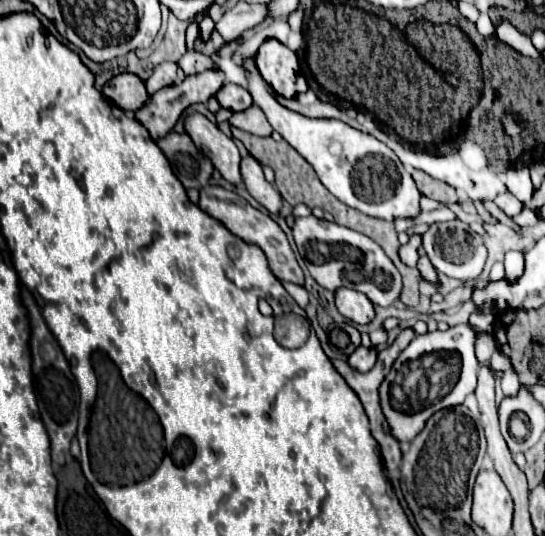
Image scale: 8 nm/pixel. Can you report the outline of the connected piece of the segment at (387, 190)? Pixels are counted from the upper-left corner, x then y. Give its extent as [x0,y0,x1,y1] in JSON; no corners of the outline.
[240,62,420,218]

